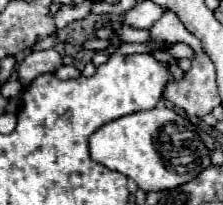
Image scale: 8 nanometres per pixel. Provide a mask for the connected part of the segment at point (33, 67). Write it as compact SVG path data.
M53 48L35 50L29 56L25 56L25 60L19 64L19 68L17 68L19 82L23 86L29 86L37 76L57 72L59 66L63 66L63 62L61 62L61 56L57 50L53 50Z

